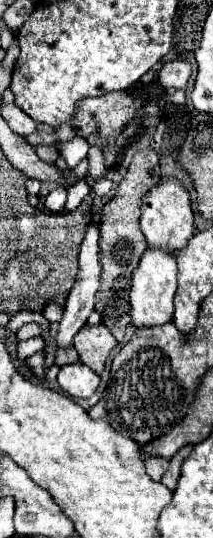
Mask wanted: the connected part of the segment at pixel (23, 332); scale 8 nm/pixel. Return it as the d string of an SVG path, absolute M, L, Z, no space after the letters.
M25 324L17 330L17 340L29 340L33 336L41 334L41 326L39 324Z

